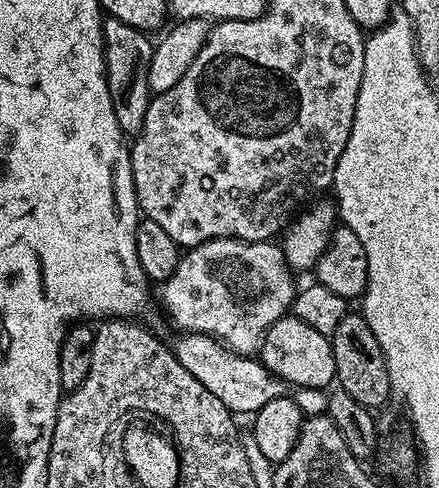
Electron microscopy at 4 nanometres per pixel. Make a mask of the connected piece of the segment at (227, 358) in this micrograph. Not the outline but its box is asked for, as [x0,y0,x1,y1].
[172,334,288,414]

